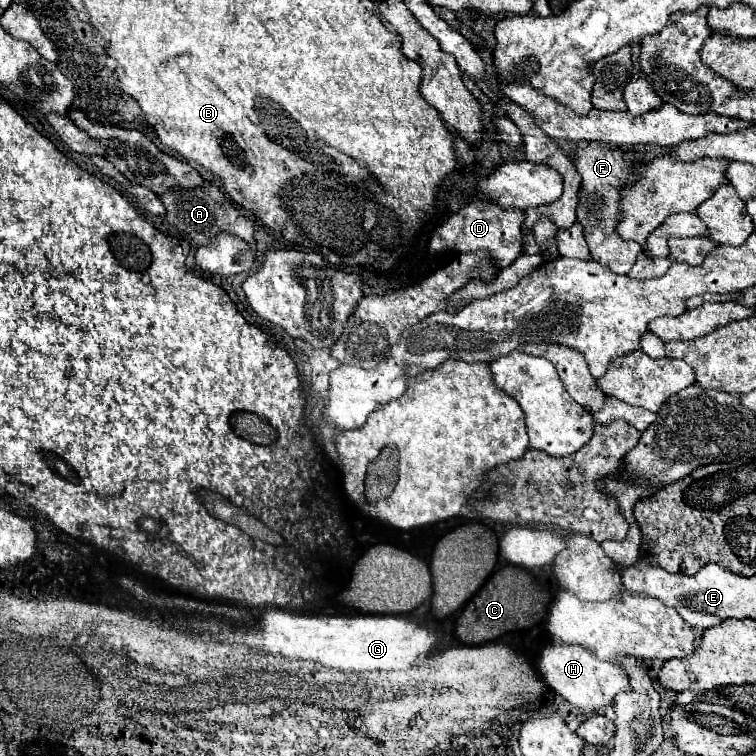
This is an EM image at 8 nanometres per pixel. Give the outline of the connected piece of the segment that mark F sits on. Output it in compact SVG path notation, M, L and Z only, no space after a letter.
M578 142L576 168L582 176L582 188L578 192L578 222L584 228L584 238L590 246L592 258L602 266L608 266L616 274L628 274L636 262L636 256L642 252L642 246L634 240L622 240L614 230L614 220L618 220L618 192L624 188L634 174L638 158L632 152L620 152L598 142Z

